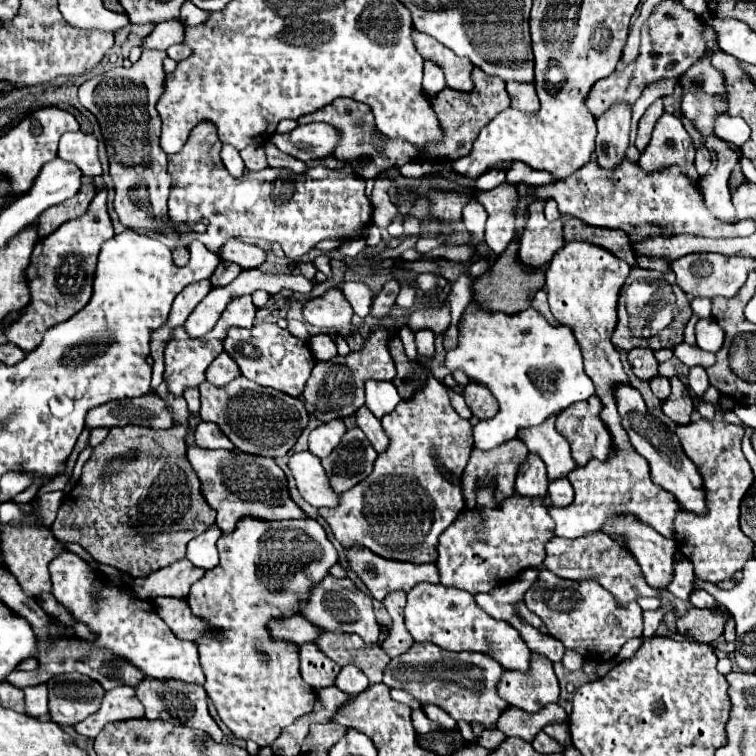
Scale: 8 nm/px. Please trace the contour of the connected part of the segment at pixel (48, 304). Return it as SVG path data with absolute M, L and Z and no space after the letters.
M99 191L85 215L63 223L55 233L39 239L31 253L31 261L25 267L25 281L31 299L21 309L21 315L15 321L11 321L9 325L1 325L1 333L7 337L7 341L19 345L23 351L29 353L41 343L47 329L67 321L79 309L83 309L91 299L91 285L99 249L113 235L115 233L111 227L111 219L107 215L107 193Z

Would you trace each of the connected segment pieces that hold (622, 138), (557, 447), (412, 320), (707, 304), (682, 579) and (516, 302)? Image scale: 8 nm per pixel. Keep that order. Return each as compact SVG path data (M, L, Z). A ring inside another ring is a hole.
M617 103L597 119L597 149L595 157L601 169L613 171L629 149L631 105Z
M555 415L547 417L541 425L521 429L517 439L521 439L531 453L543 459L549 479L565 477L569 471L575 469L569 453L569 441L555 429Z
M437 307L437 309L417 309L409 315L405 315L403 325L407 325L413 333L421 331L421 329L429 329L435 335L441 335L447 331L451 323L451 311L449 307Z
M693 299L691 309L699 319L711 317L711 299Z
M683 557L683 559L677 559L675 561L675 569L673 569L673 579L669 583L669 591L683 599L683 601L689 601L689 595L693 591L693 565Z
M519 235L509 243L505 253L497 257L495 265L491 267L491 273L481 279L475 279L475 285L473 285L475 301L481 301L487 309L499 309L507 313L517 313L517 311L531 307L535 293L545 287L545 269L543 267L527 269L521 263L517 253L519 253Z

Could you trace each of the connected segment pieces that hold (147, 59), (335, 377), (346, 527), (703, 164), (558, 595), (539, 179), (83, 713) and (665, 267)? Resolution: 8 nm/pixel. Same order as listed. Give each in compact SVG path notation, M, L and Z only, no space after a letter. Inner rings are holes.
M143 49L143 55L129 69L121 69L121 81L117 83L115 75L93 77L79 87L79 103L91 111L101 127L107 157L109 157L109 175L115 185L113 207L115 213L127 229L143 233L177 233L167 215L169 185L159 185L159 171L167 171L167 157L159 145L161 121L155 109L157 99L163 91L163 59L165 51Z
M375 325L371 327L369 337L363 341L359 351L351 351L345 357L335 355L329 361L315 361L311 377L307 379L303 395L301 395L305 409L323 423L335 417L351 417L363 405L363 391L369 379L381 379L381 381L395 379L397 369L395 369L395 361L387 347L393 335L397 335L397 327L387 329L383 325Z
M427 373L427 381L413 393L411 399L401 401L389 415L381 417L381 425L385 429L385 435L389 437L389 447L377 455L371 475L349 491L343 491L339 495L337 507L319 509L319 515L331 525L333 535L343 547L363 545L385 559L409 561L417 565L433 563L439 535L449 525L453 525L465 509L465 501L459 489L459 477L473 449L473 427L467 419L461 419L455 413L445 385L441 385L433 377L433 373ZM445 473L449 473L451 479L447 479Z
M699 147L699 149L697 149L695 165L697 165L699 175L705 175L705 173L709 171L709 167L711 167L711 153L709 153L705 147Z
M543 569L539 579L527 589L525 603L527 609L541 617L553 637L593 663L613 659L629 639L641 637L643 633L643 609L637 603L619 605L613 595L595 581L567 581Z
M515 161L506 171L506 181L513 185L528 184L530 186L553 183L555 177L549 171L534 170L521 161Z
M61 673L47 681L49 689L49 715L59 725L77 725L79 721L93 715L105 689L89 679L87 675L79 673ZM69 697L85 697L85 701L75 701Z
M637 257L639 267L645 269L655 269L655 271L669 271L669 263L663 259L647 259L647 257Z

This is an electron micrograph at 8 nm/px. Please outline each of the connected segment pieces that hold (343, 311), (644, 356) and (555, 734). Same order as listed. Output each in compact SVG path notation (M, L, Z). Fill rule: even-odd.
M325 291L321 297L311 299L303 305L305 319L321 329L337 329L339 335L347 337L351 333L353 309L349 301L339 291Z
M631 349L629 355L627 355L629 363L631 363L631 369L633 373L643 379L643 381L651 381L653 377L657 377L657 359L653 357L653 351L651 349Z
M551 723L543 729L551 739L555 739L559 745L563 745L563 749L571 747L571 737L569 737L569 727L567 723Z

